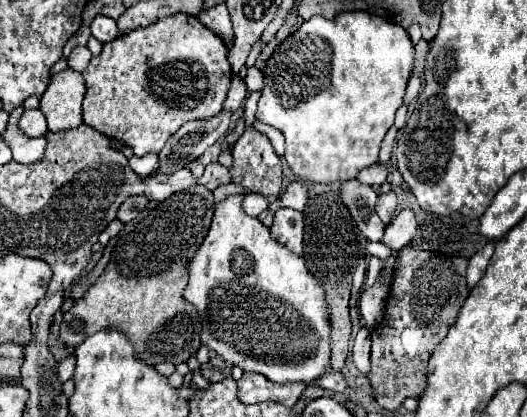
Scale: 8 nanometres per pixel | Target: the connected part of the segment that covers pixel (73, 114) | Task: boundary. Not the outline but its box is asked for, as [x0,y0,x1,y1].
[41,70,85,132]

